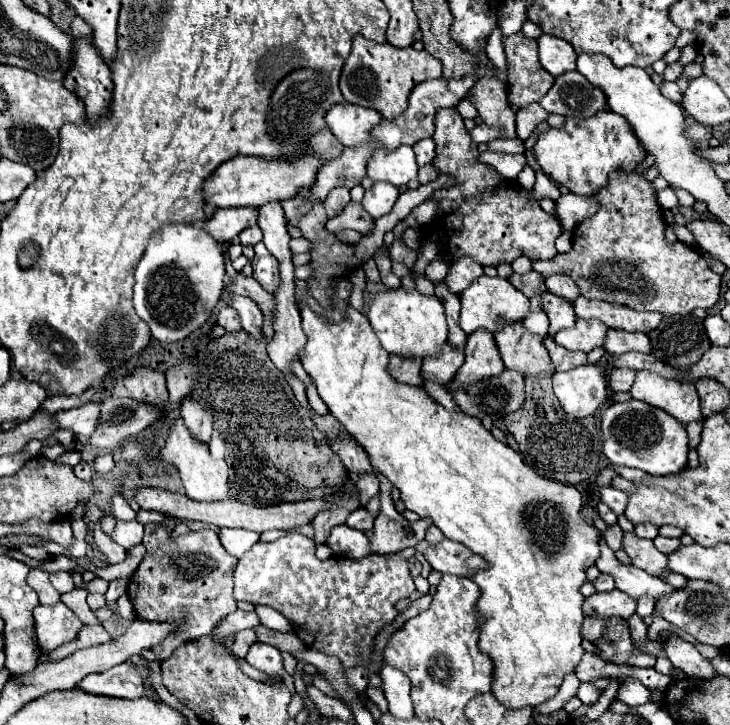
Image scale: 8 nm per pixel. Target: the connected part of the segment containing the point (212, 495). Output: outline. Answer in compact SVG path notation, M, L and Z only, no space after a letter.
M182 416L176 418L170 424L170 428L168 428L168 440L166 440L166 446L162 448L162 460L172 462L178 468L188 498L198 500L198 502L216 502L216 500L226 500L228 498L228 492L230 492L230 484L228 484L228 464L224 460L214 460L210 456L208 444L200 442L186 428Z

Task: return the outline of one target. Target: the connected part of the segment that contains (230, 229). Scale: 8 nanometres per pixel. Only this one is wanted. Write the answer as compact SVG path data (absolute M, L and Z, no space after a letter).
M218 208L216 214L206 222L206 230L220 242L236 238L242 230L254 226L258 220L258 208Z

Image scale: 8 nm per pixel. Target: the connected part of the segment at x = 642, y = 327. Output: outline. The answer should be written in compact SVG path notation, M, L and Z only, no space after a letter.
M582 294L574 302L574 312L578 318L598 318L608 328L622 328L628 332L650 332L654 330L662 316L658 312L636 312L624 304L606 300L588 300Z

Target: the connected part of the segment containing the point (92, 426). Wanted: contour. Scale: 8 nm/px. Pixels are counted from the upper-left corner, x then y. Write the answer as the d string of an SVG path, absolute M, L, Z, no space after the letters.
M86 402L78 408L56 412L56 420L60 420L60 426L72 430L76 436L90 438L100 422L100 408L102 402Z

